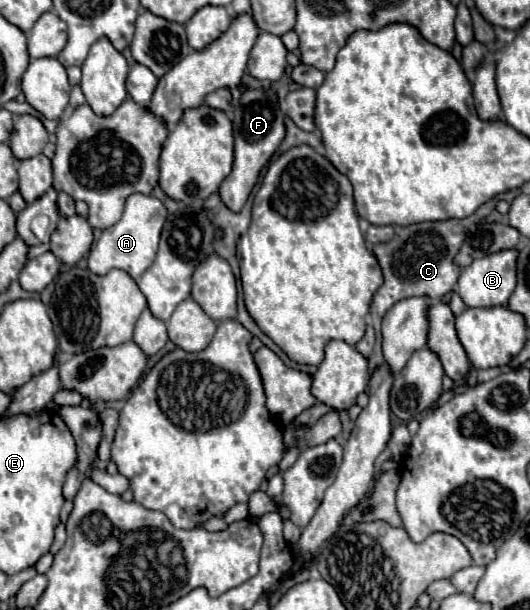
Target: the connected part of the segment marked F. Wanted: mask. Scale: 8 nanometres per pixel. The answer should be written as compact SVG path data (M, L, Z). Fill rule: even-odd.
M270 87L244 89L240 91L240 97L234 97L234 105L234 167L230 177L226 177L220 185L220 199L230 211L238 213L254 189L262 167L268 163L284 137L284 111Z

